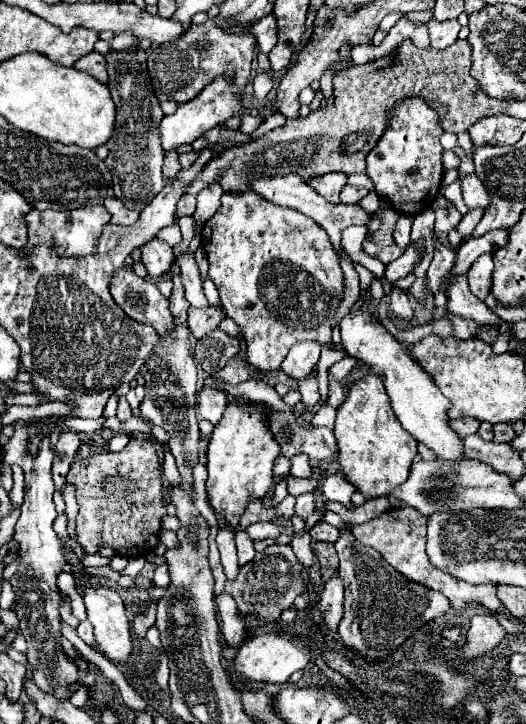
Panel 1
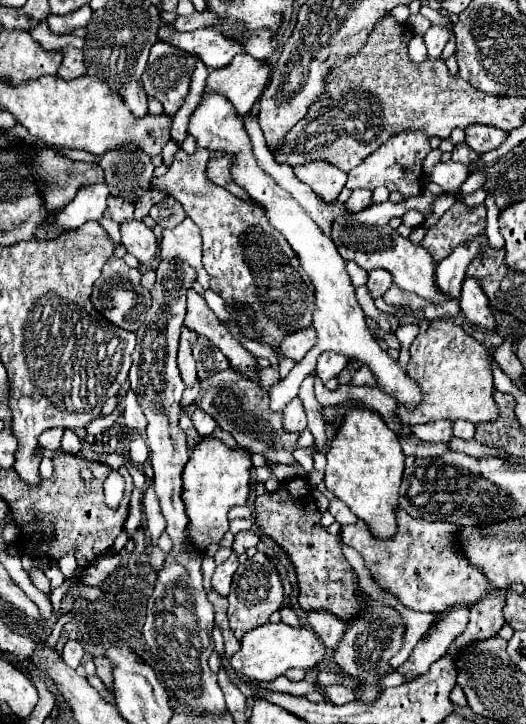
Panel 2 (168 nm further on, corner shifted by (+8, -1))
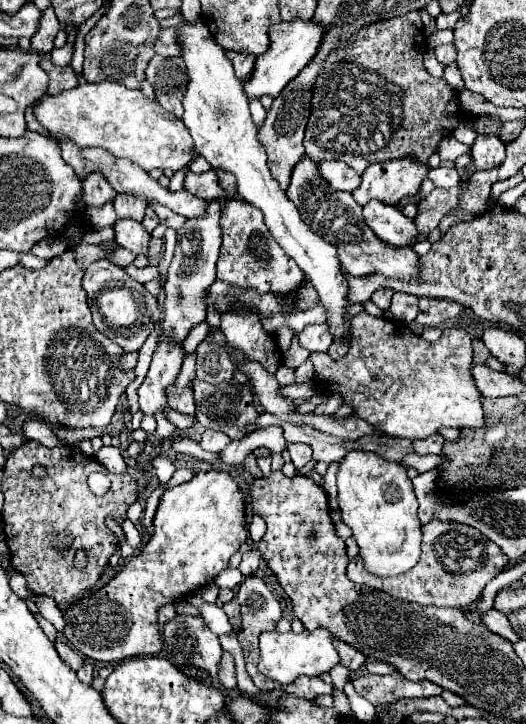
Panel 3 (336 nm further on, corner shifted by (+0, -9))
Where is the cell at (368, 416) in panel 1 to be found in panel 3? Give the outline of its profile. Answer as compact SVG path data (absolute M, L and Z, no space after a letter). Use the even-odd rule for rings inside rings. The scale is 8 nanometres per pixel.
M350 451L338 469L338 507L352 529L364 567L380 577L400 575L412 569L420 557L418 501L402 463L384 459L374 451Z

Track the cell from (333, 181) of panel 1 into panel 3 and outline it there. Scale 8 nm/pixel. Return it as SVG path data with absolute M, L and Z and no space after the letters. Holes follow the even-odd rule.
M324 161L318 165L318 175L334 189L334 191L354 191L360 185L360 175L350 169L344 161Z

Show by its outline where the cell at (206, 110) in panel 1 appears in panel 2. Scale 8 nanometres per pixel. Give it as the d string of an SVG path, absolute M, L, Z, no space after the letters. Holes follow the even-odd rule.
M248 53L232 59L224 69L214 69L208 75L206 89L218 91L228 97L240 117L248 115L254 101L262 95L270 79L270 63L256 61Z

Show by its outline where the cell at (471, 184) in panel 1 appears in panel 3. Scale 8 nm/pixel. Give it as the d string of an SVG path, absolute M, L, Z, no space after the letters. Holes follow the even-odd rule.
M444 167L432 169L432 171L428 173L428 179L430 179L436 187L442 187L442 189L452 189L452 187L456 187L456 185L462 181L462 177L460 177L460 173L458 173L456 169L444 169Z

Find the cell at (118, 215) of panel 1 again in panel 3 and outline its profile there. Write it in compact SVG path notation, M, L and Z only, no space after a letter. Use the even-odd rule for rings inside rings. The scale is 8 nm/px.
M118 195L116 201L114 201L114 209L116 209L116 215L120 219L124 217L130 217L134 221L142 221L144 219L144 209L146 209L146 201L140 201L138 197L124 197L124 195Z

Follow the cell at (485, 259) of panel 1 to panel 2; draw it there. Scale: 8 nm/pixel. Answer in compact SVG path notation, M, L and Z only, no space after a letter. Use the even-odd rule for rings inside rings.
M466 277L466 281L462 283L460 309L472 323L484 329L496 329L496 319L488 307L488 299L482 293L478 281L474 281L472 277Z

